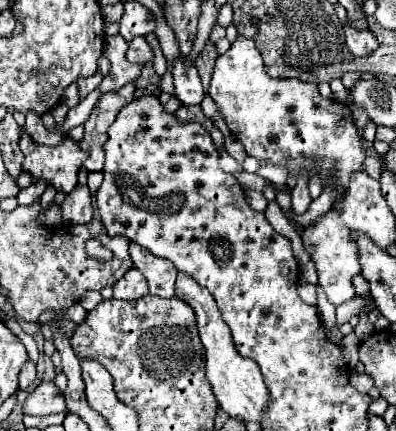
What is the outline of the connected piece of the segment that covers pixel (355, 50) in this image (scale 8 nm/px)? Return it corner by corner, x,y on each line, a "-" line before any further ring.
343,23
343,31
345,31
345,43
355,57
369,55
379,47
377,39
369,29
355,29
349,23

